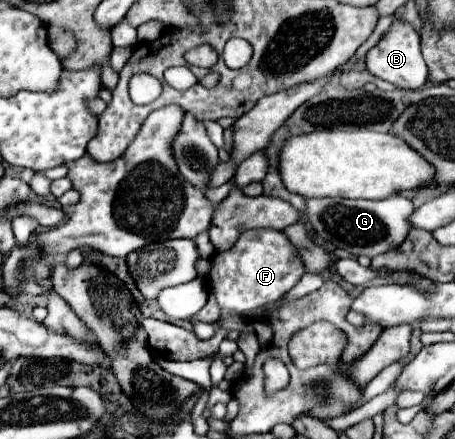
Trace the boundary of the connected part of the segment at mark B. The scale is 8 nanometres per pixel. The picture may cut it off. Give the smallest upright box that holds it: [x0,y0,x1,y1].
[367,17,429,89]

